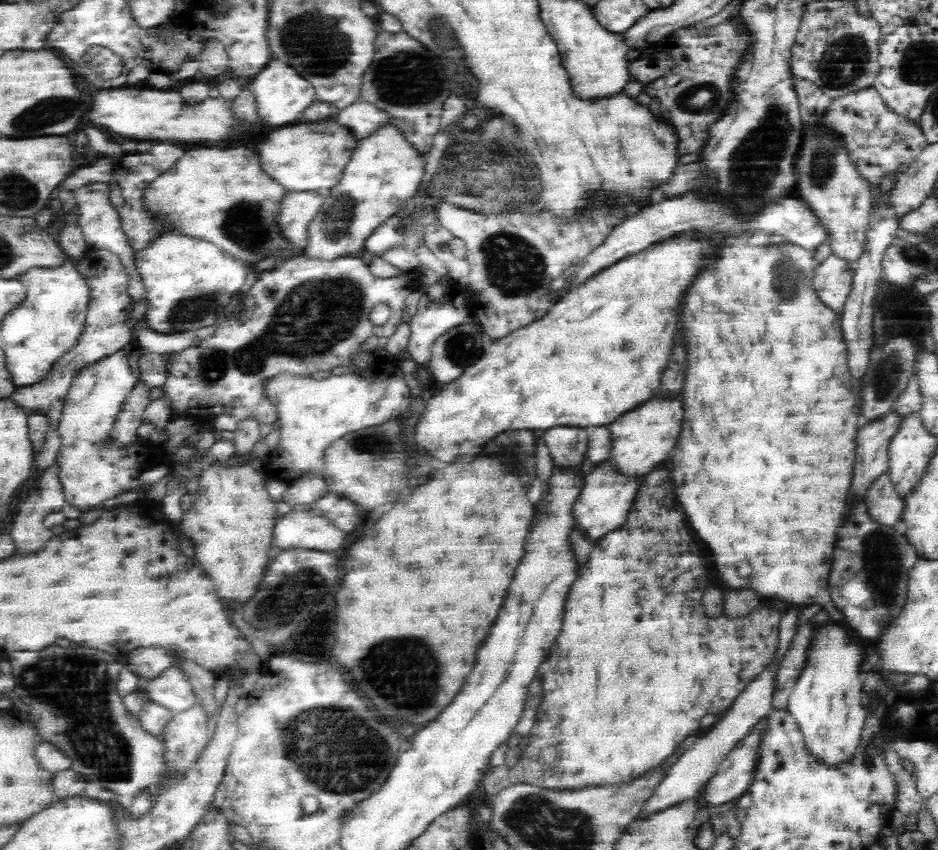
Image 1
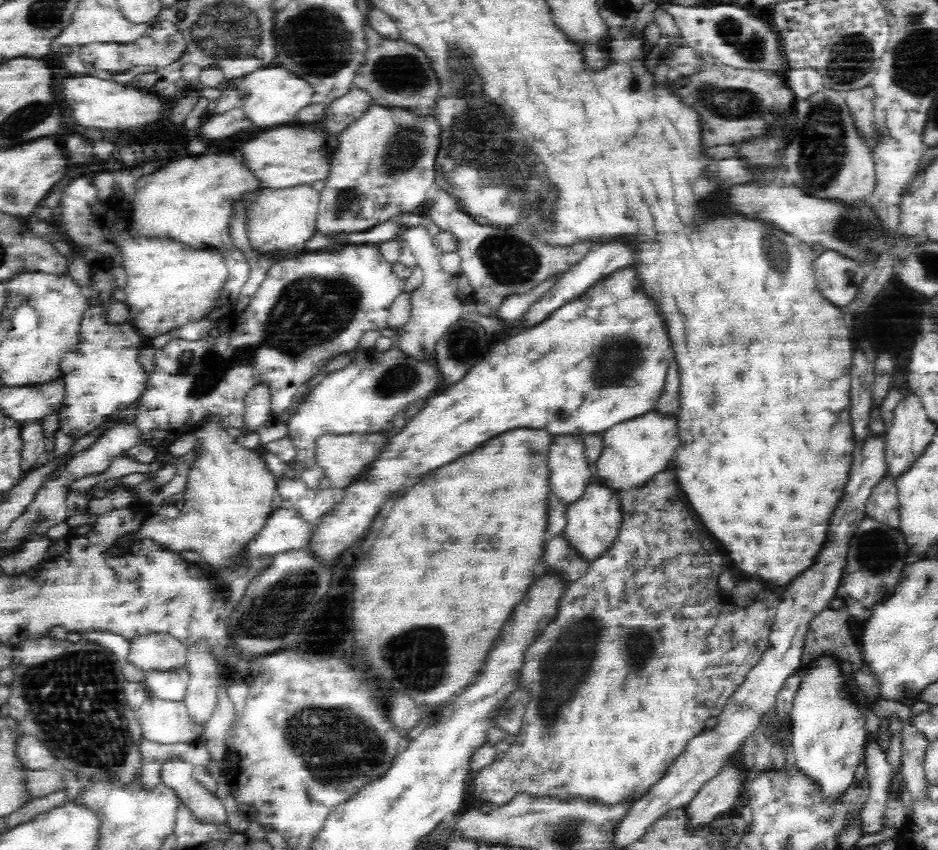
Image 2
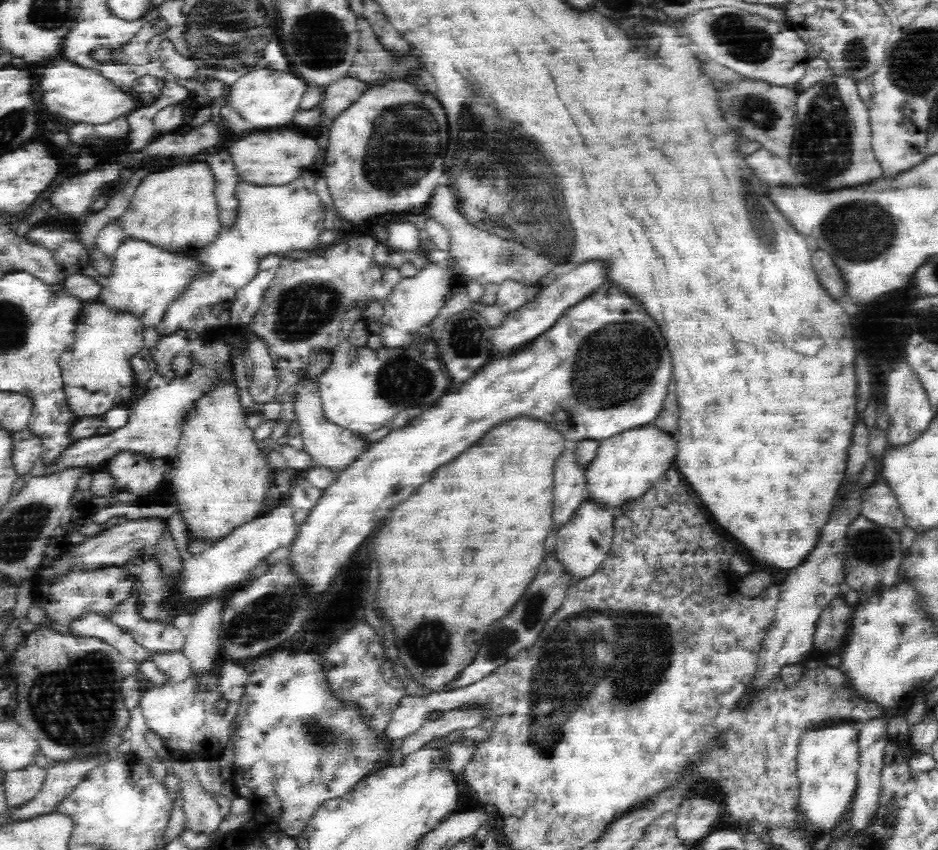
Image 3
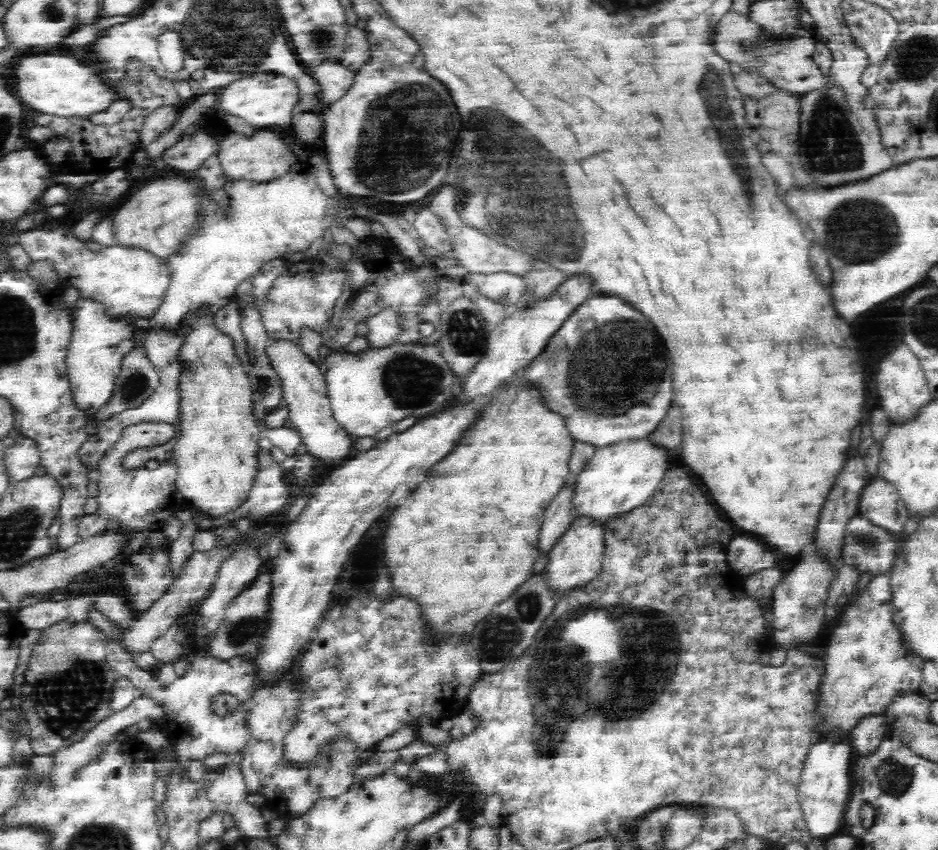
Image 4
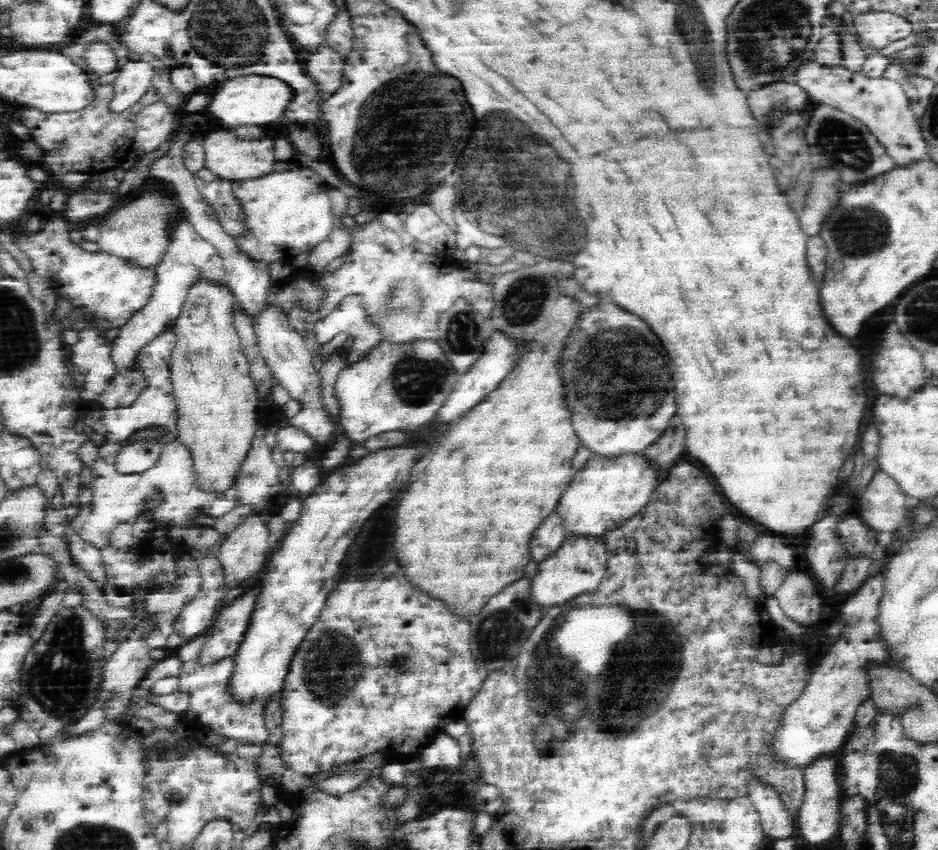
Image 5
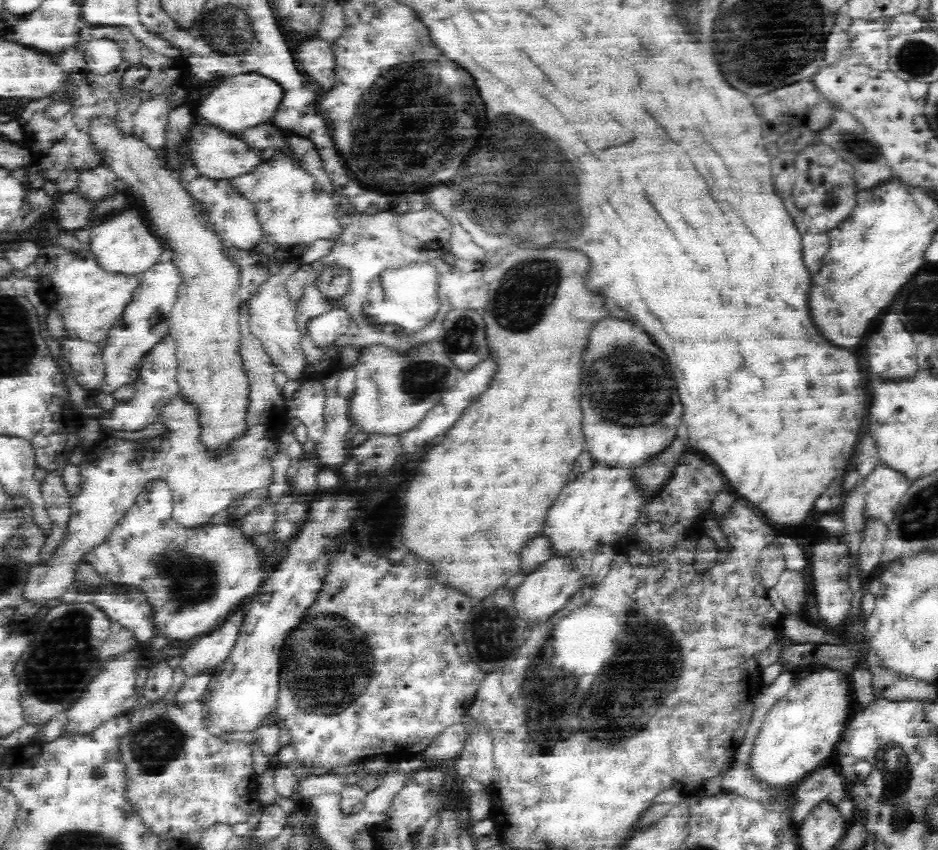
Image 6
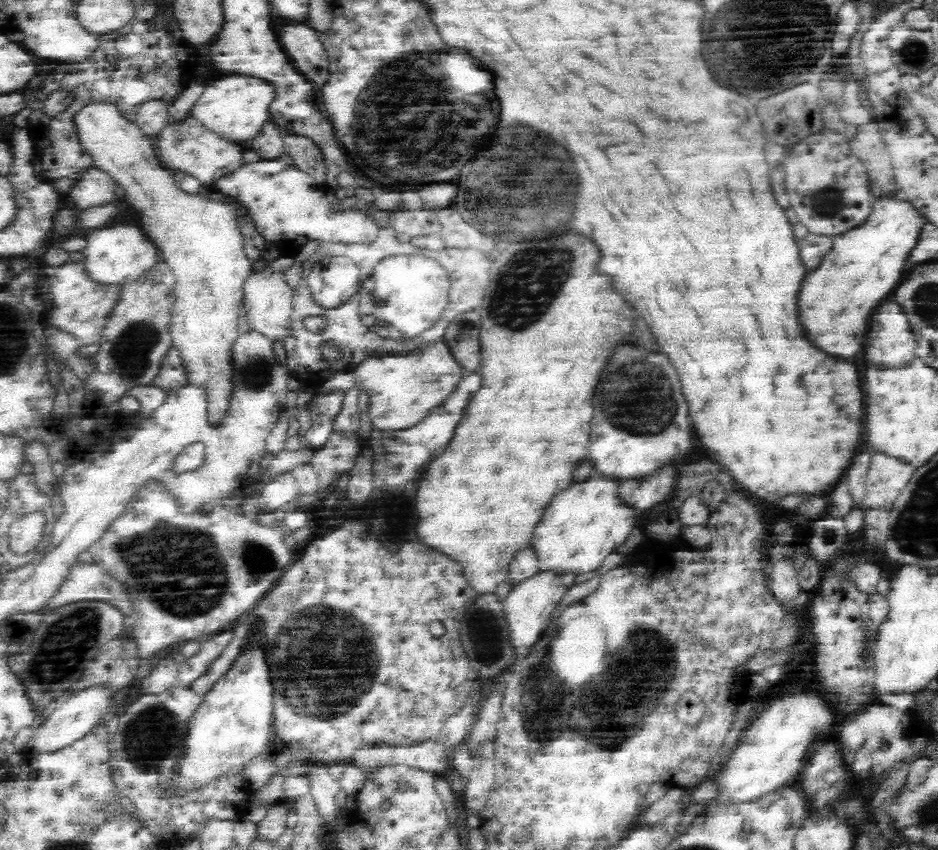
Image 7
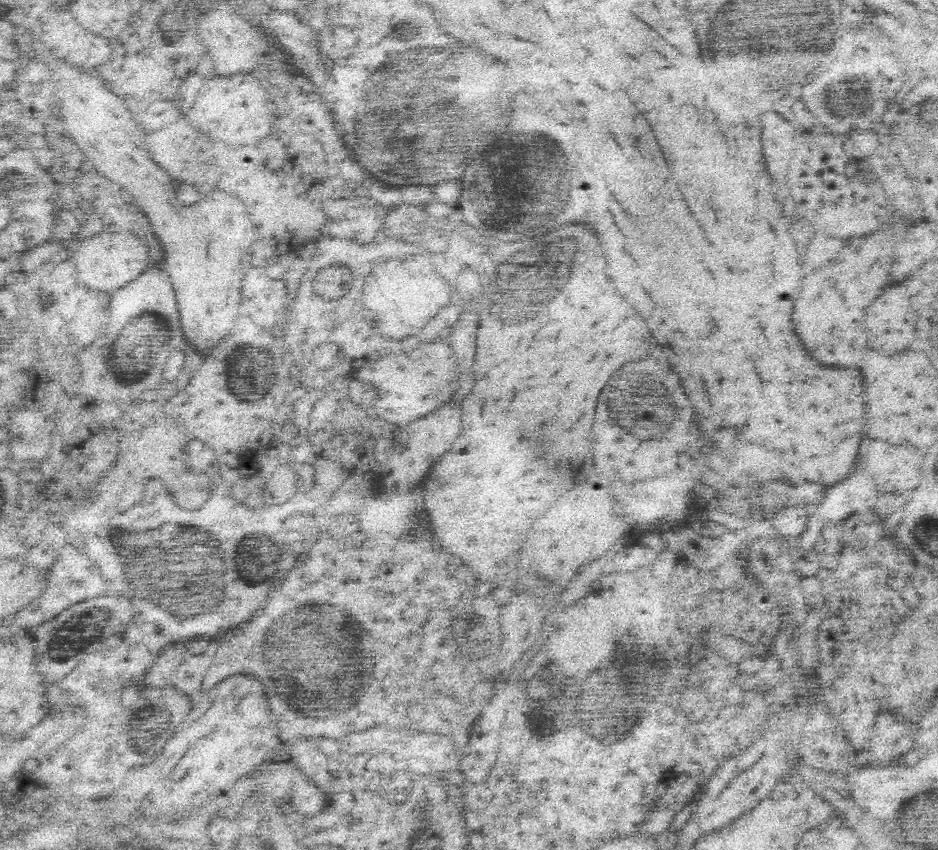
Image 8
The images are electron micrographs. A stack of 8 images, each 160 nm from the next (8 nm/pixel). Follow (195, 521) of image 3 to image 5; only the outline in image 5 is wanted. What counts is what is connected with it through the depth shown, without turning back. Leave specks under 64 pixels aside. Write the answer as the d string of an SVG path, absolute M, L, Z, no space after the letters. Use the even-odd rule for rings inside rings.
M201 274L185 292L180 314L173 320L171 330L176 337L172 351L170 372L173 396L177 406L177 438L194 455L196 478L204 490L223 491L232 482L237 468L250 448L257 425L262 419L254 381L249 374L249 363L243 354L239 334L234 326L234 298L227 283L218 282Z

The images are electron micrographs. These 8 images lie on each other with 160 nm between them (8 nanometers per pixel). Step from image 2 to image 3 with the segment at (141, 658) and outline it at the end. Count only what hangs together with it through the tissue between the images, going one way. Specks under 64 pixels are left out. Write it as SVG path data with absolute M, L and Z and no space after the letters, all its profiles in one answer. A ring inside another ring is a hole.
M128 597L126 601L118 604L114 610L110 611L110 618L107 620L118 626L124 633L132 636L136 643L154 651L180 651L185 645L186 631L178 630L172 623L162 624L160 622L149 622L138 612L138 597Z

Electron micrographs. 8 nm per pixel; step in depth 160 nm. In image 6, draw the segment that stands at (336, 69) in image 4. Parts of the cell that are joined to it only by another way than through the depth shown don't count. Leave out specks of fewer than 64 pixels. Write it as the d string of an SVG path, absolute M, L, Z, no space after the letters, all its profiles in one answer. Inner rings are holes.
M320 38L302 40L296 46L296 60L302 70L312 76L312 80L324 88L332 88L334 84L334 56L328 48L328 42Z

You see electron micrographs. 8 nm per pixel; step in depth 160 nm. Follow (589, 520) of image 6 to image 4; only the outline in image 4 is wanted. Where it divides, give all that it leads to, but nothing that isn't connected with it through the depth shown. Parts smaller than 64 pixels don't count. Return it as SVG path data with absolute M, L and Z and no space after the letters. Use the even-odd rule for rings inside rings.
M648 439L638 442L618 442L603 449L595 449L594 454L587 460L585 467L573 477L572 506L577 517L589 518L594 524L605 523L610 518L618 518L622 514L632 512L642 506L654 494L664 472L668 468L666 452L655 447Z

